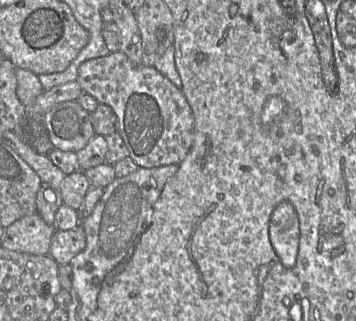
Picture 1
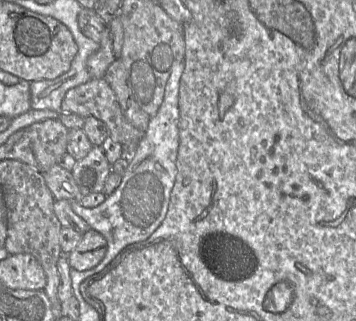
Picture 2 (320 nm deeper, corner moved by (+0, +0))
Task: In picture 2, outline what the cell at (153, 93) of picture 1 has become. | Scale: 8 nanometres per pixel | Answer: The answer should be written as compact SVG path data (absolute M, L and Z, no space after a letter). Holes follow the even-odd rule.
M104 77L90 79L69 89L62 101L61 110L83 118L93 116L104 122L112 140L122 145L124 155L125 148L136 150L145 134L127 121L114 91Z

